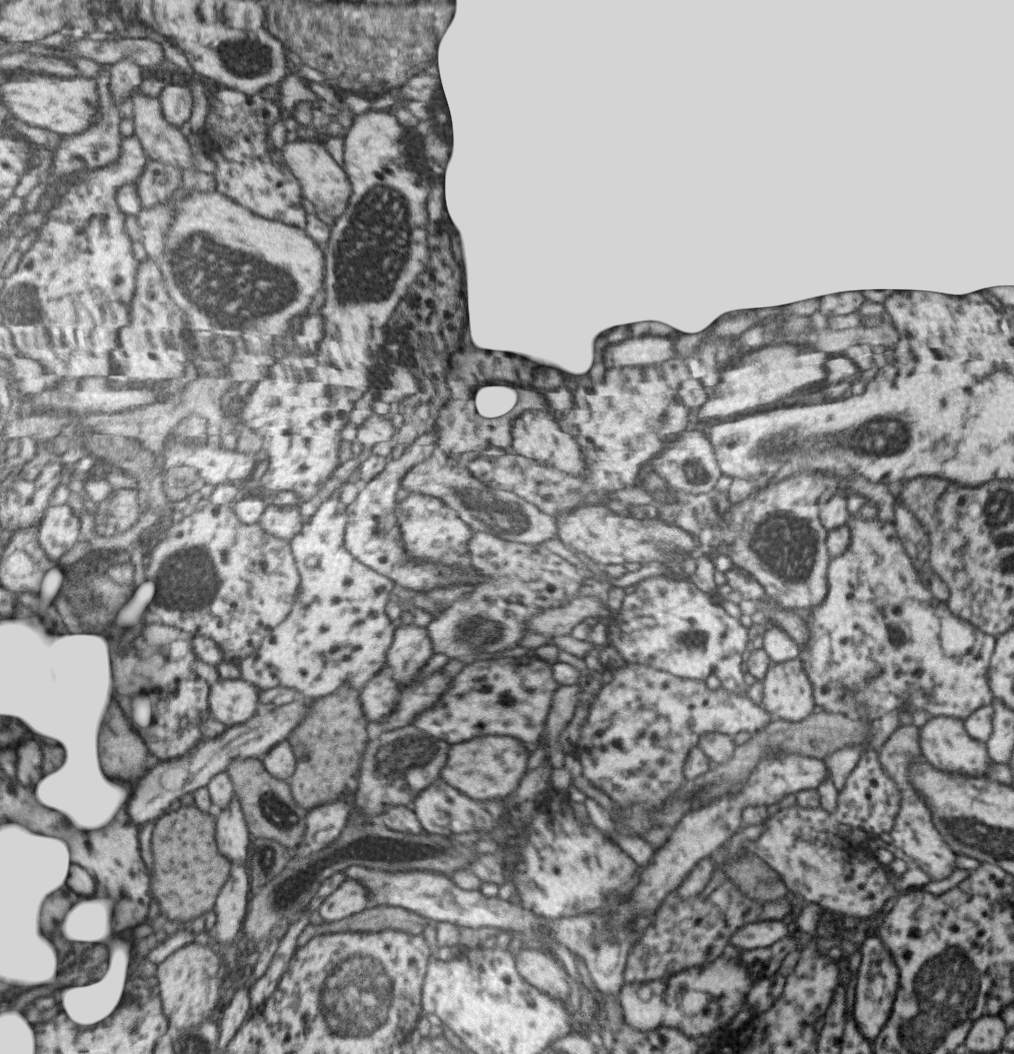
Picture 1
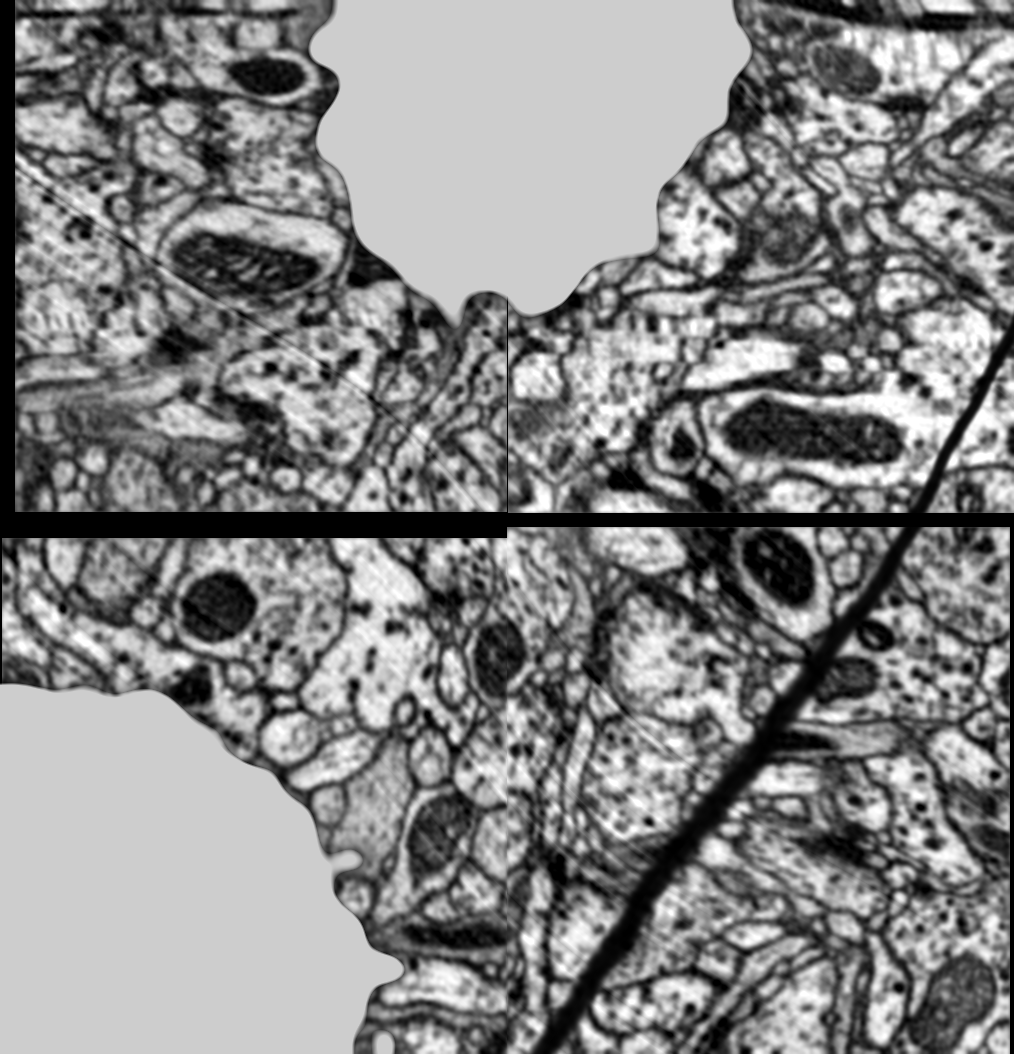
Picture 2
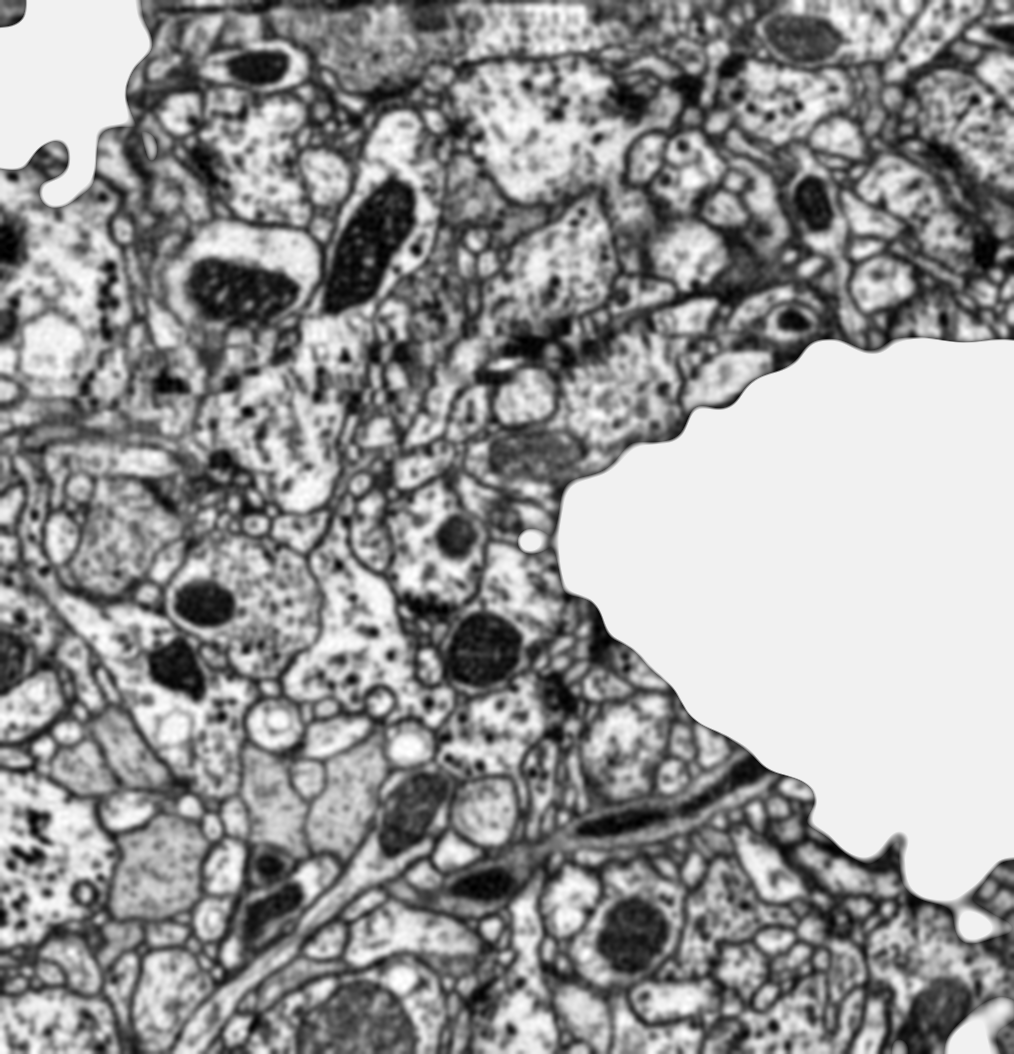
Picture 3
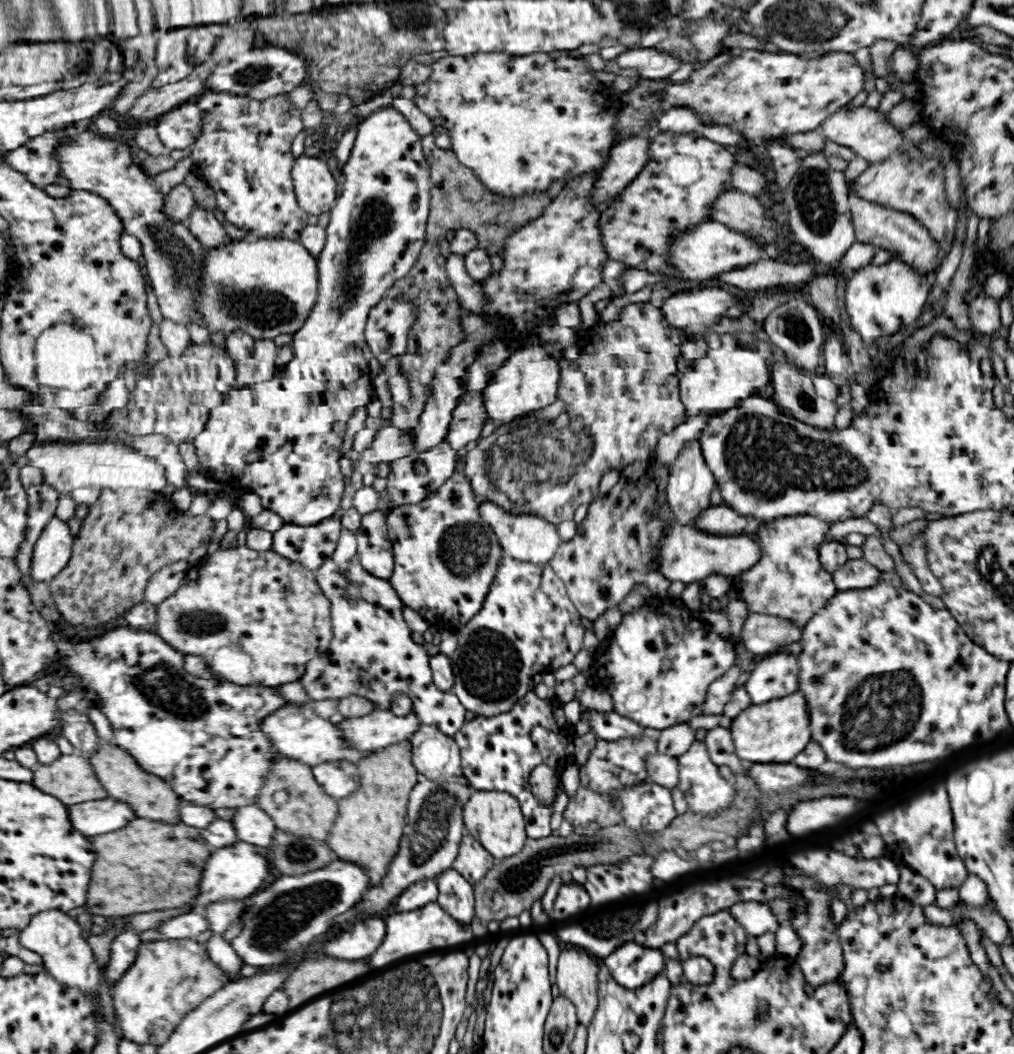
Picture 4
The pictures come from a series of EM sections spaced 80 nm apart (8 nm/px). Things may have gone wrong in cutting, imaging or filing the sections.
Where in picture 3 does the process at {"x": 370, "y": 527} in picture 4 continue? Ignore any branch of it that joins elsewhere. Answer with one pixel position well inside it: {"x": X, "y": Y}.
{"x": 371, "y": 540}

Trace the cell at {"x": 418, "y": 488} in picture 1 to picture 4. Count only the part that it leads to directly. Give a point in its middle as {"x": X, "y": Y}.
{"x": 526, "y": 539}

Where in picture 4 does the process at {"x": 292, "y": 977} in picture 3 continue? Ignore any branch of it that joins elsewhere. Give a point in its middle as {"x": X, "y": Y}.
{"x": 321, "y": 975}

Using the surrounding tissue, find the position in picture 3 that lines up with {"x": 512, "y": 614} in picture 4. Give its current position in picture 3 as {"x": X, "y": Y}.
{"x": 511, "y": 595}

